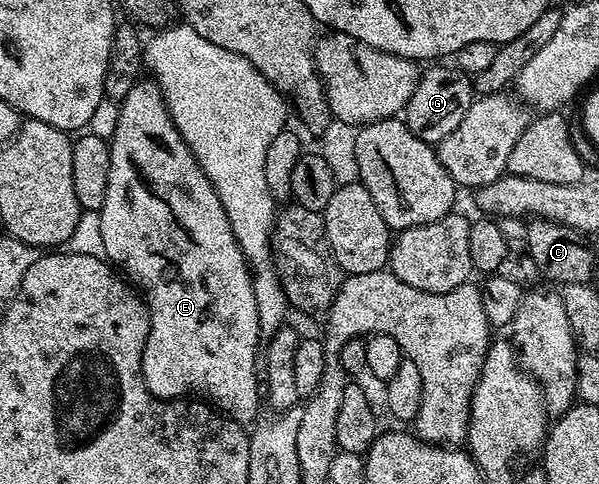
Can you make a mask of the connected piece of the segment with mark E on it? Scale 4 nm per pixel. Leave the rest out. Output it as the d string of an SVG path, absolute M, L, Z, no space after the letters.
M154 81L135 83L133 89L129 89L129 93L118 104L118 107L119 116L115 119L115 132L109 135L111 145L109 189L105 189L105 205L97 213L97 219L99 219L99 239L103 242L104 252L102 251L102 254L138 288L146 302L147 311L151 315L151 328L149 329L149 337L143 346L143 360L141 361L141 373L145 385L149 389L149 393L158 399L181 399L190 396L189 393L192 391L195 394L192 396L214 405L228 419L236 419L237 422L244 425L254 424L256 422L256 420L254 421L255 414L259 411L259 403L261 407L261 385L257 381L257 373L255 372L255 364L261 355L261 332L247 258L243 256L233 237L233 229L229 225L229 219L225 217L225 209L211 182L207 180L201 165L187 148L187 142L181 137L177 125L173 125L167 102L163 99L159 84Z

